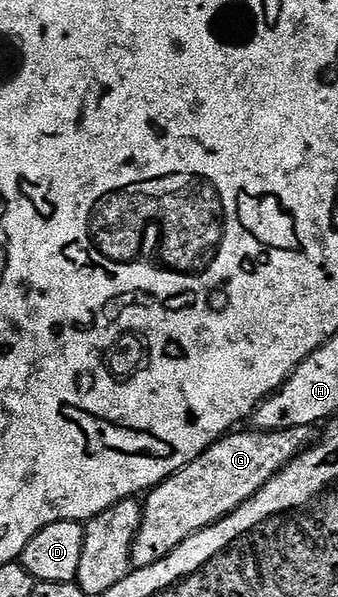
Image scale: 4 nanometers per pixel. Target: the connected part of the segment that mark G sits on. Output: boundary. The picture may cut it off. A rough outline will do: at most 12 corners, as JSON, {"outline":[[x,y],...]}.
{"outline":[[227,433],[145,494],[130,552],[160,563],[316,437]]}

